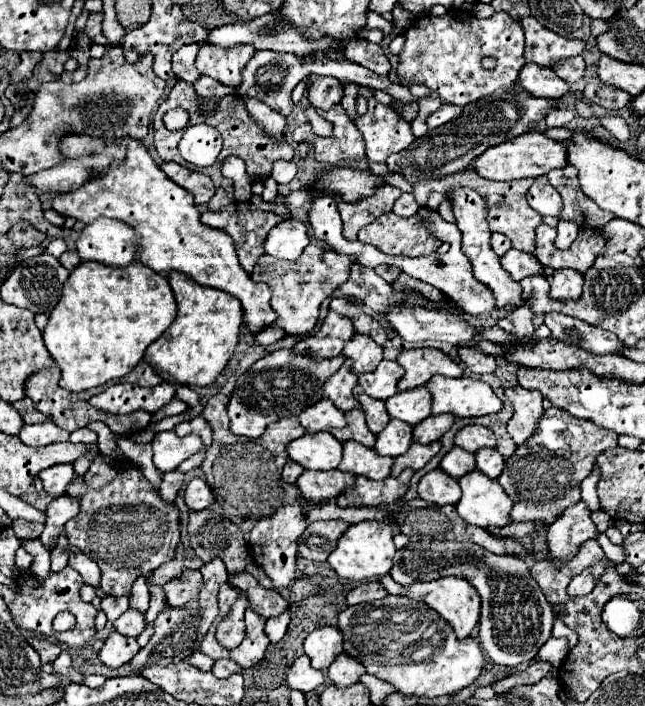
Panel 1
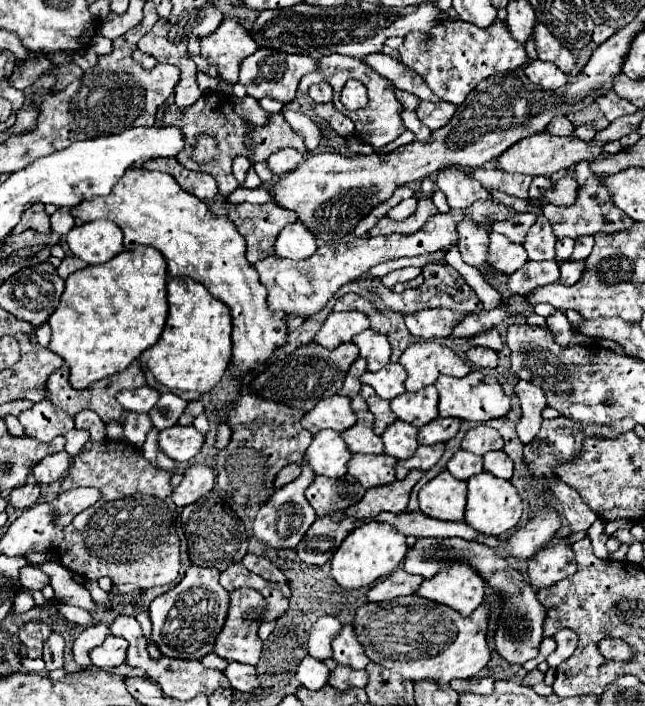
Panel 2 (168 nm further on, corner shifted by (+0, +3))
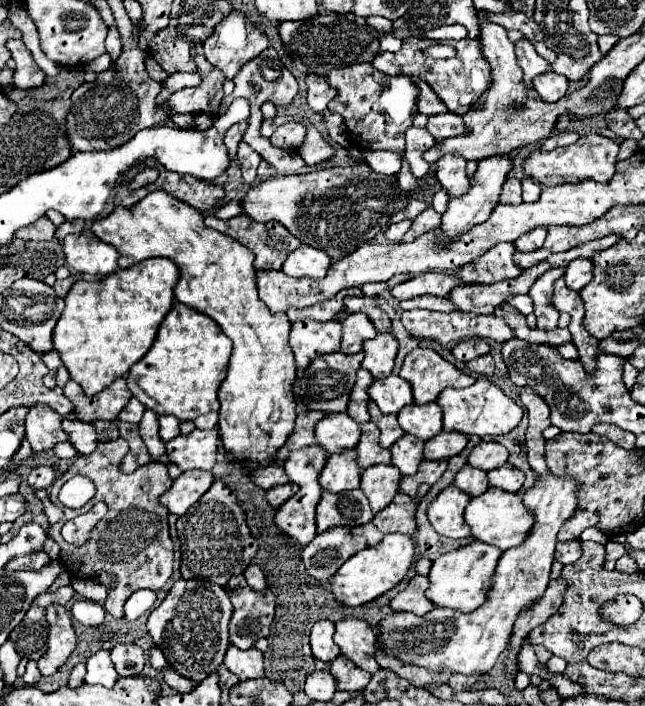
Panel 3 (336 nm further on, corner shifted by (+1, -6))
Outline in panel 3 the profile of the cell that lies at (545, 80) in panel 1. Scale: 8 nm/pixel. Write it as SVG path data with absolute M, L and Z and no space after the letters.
M544 73L544 75L538 75L534 79L534 89L538 91L538 95L544 99L544 101L558 101L566 95L566 89L568 89L568 79L564 75L558 75L558 73Z

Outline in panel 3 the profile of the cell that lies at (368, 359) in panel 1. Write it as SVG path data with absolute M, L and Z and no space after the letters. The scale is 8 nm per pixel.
M390 333L376 335L370 341L364 341L364 361L362 367L372 373L374 379L384 379L392 373L394 359L398 353L398 341Z

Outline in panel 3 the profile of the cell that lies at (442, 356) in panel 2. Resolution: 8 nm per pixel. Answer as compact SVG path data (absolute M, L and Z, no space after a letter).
M432 349L410 351L400 369L400 377L412 385L416 405L436 401L446 387L470 387L476 381Z

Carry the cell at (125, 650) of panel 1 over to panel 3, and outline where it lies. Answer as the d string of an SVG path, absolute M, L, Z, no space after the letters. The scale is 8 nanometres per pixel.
M98 651L86 661L86 683L112 687L118 681L118 673L112 665L110 651Z

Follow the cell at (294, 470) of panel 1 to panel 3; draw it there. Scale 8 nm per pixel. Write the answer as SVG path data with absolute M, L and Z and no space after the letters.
M288 483L288 485L280 485L280 487L274 487L274 489L266 491L266 499L274 509L278 509L284 501L288 501L296 493L298 493L298 485Z

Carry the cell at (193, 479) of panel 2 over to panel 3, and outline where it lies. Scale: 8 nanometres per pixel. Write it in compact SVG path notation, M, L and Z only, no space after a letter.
M184 471L180 477L176 477L172 487L160 497L162 505L174 515L184 515L212 485L214 477L210 471Z

